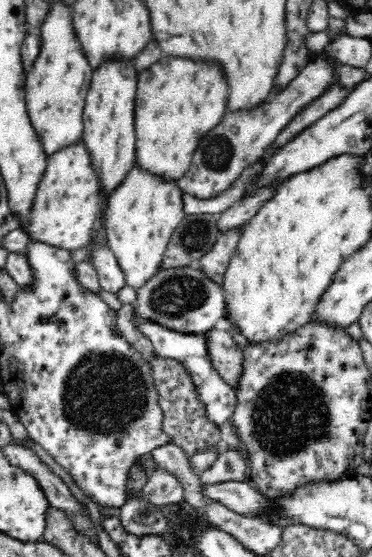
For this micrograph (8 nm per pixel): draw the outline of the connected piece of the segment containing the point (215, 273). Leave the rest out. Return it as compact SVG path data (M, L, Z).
M242 228L221 233L218 241L212 245L212 249L195 264L196 268L220 287L223 287L226 270L228 270L232 257L237 253L241 231Z

